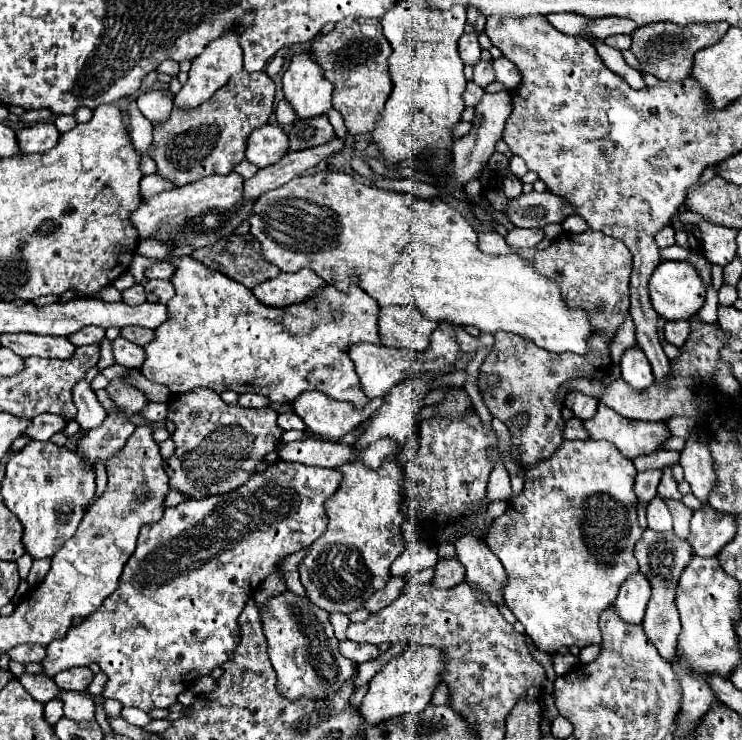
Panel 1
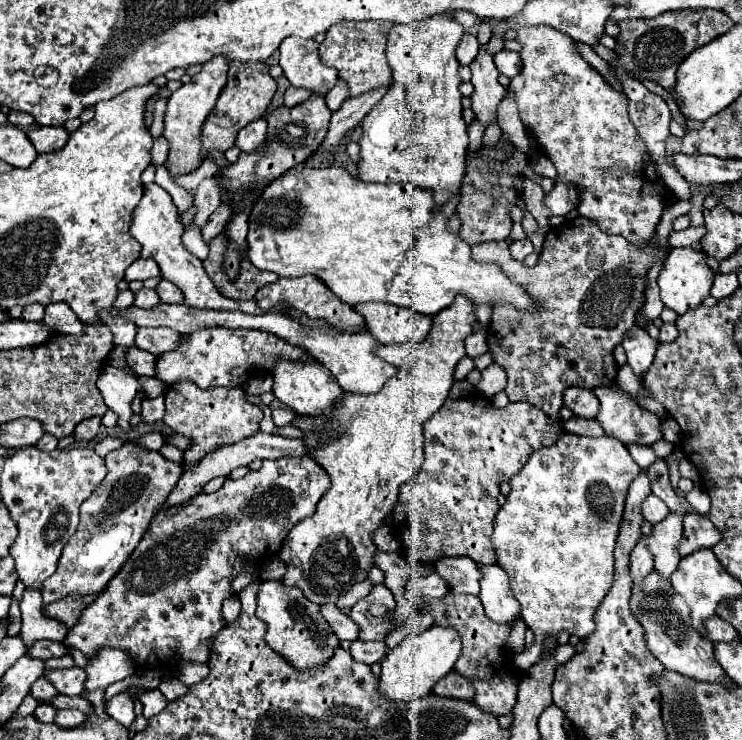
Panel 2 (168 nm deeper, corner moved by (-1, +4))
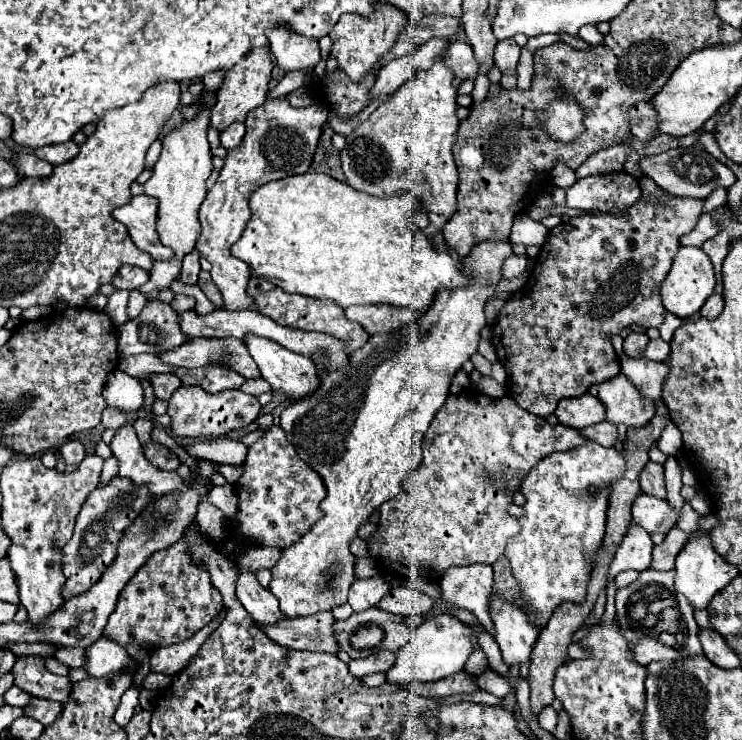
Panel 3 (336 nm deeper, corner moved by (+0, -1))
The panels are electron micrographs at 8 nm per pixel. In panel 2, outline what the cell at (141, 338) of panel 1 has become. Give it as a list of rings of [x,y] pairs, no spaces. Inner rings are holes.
[[[138,328],[136,346],[152,352],[154,356],[174,350],[178,342],[178,332],[170,328]]]

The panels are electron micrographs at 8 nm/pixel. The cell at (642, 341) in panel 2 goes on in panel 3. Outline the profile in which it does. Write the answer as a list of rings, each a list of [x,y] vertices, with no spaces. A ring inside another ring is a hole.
[[[629,333],[623,341],[623,349],[631,357],[639,357],[639,353],[645,349],[647,343],[649,343],[649,337],[645,333]]]

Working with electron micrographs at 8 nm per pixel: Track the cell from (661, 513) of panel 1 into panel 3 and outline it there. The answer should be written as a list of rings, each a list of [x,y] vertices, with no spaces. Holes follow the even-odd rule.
[[[639,493],[633,501],[633,521],[647,533],[667,533],[679,519],[679,513],[669,507],[669,501]]]

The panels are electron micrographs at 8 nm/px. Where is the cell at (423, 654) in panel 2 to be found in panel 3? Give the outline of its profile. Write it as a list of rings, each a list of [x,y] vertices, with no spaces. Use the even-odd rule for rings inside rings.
[[[449,613],[435,615],[433,619],[425,619],[413,631],[413,639],[397,651],[397,661],[387,671],[387,681],[393,685],[401,685],[409,681],[443,679],[447,675],[459,673],[471,653],[473,653],[473,629],[461,623],[455,615],[449,615]]]

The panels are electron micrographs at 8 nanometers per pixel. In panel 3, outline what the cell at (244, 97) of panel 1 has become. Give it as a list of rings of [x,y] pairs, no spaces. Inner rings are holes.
[[[255,47],[235,67],[231,67],[226,72],[221,91],[217,91],[217,103],[213,105],[211,117],[209,117],[211,125],[217,131],[223,131],[225,127],[229,127],[229,123],[245,121],[245,117],[251,109],[265,103],[265,95],[267,95],[267,89],[269,89],[267,85],[269,85],[269,79],[271,79],[271,69],[273,69],[271,51],[269,49],[265,51],[265,47]]]

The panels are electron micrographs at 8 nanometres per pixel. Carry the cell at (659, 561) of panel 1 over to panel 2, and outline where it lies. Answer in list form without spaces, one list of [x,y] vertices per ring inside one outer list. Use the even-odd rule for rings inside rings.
[[[670,512],[662,522],[658,522],[652,528],[650,536],[642,536],[640,542],[646,544],[646,548],[654,556],[654,568],[660,574],[660,578],[668,578],[680,564],[680,540],[682,540],[682,516]]]

